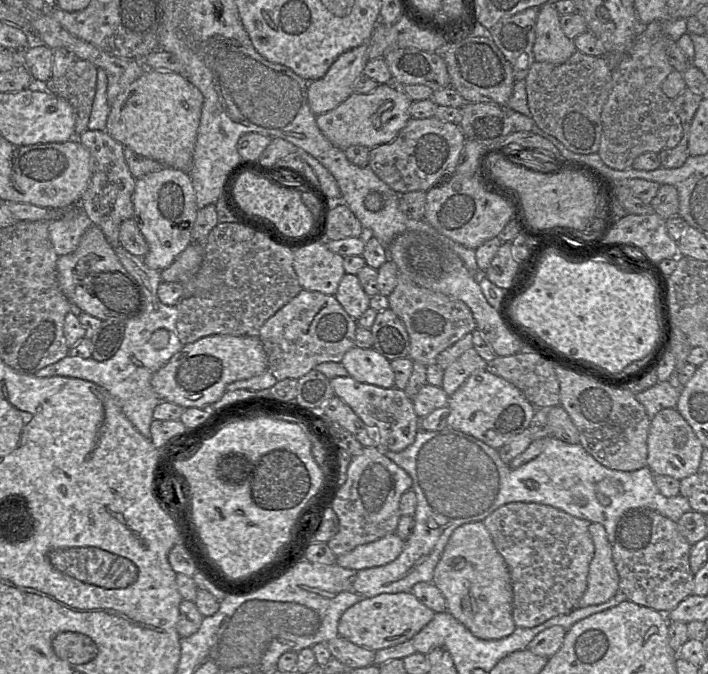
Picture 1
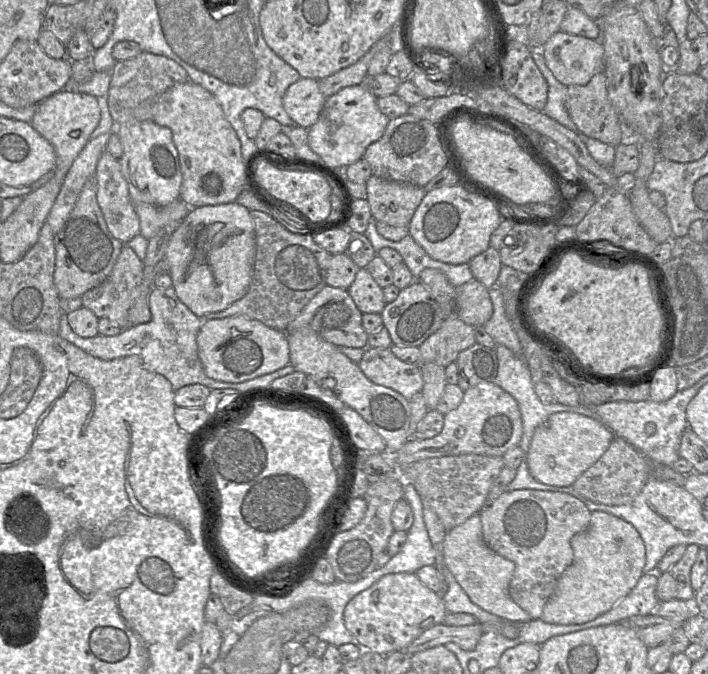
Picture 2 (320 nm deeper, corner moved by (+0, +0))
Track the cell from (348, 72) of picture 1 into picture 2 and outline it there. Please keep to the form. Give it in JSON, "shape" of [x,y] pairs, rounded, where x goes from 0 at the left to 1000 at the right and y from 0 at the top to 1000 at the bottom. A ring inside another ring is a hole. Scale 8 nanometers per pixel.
{"shape":[[[424,116],[411,125],[400,142],[400,159],[419,187],[438,190],[451,175],[460,144],[446,117]]]}

